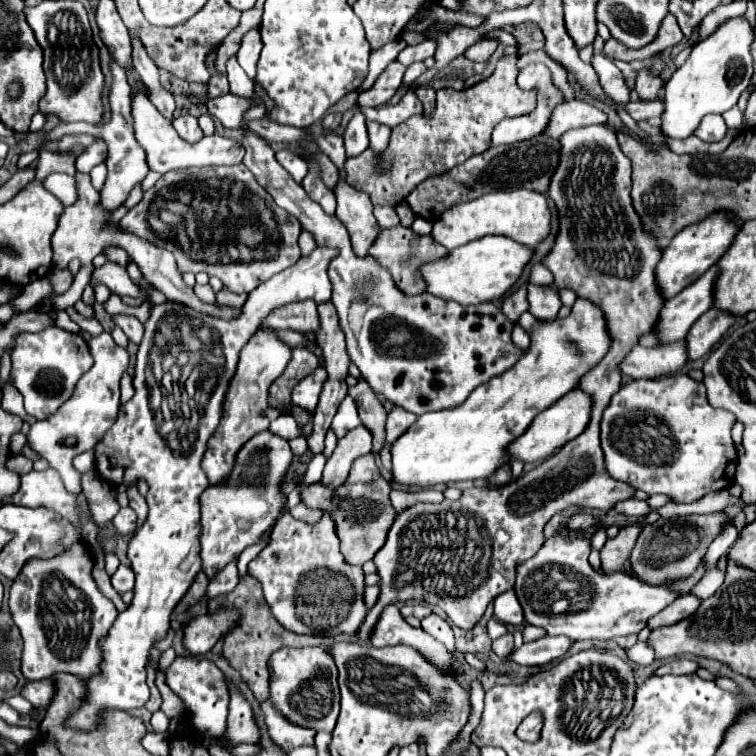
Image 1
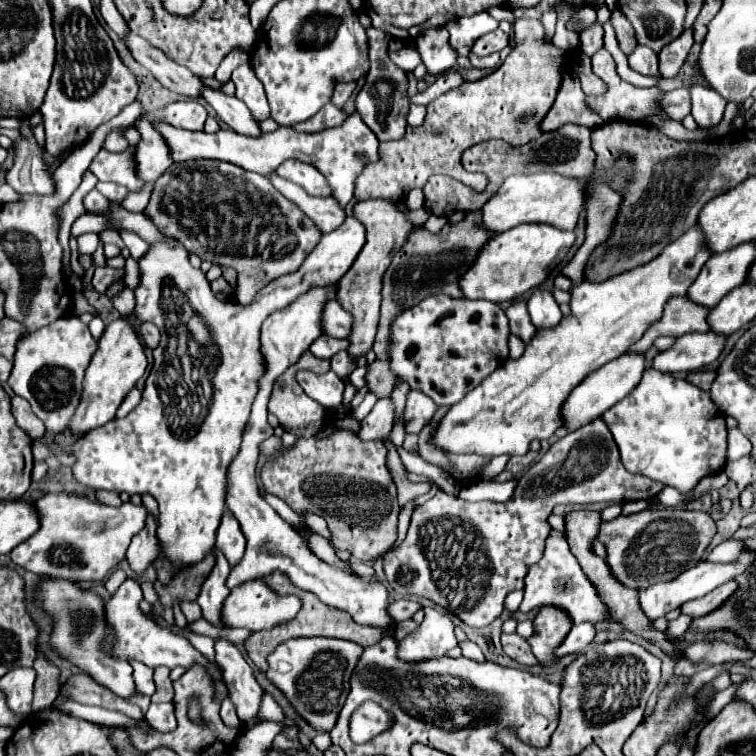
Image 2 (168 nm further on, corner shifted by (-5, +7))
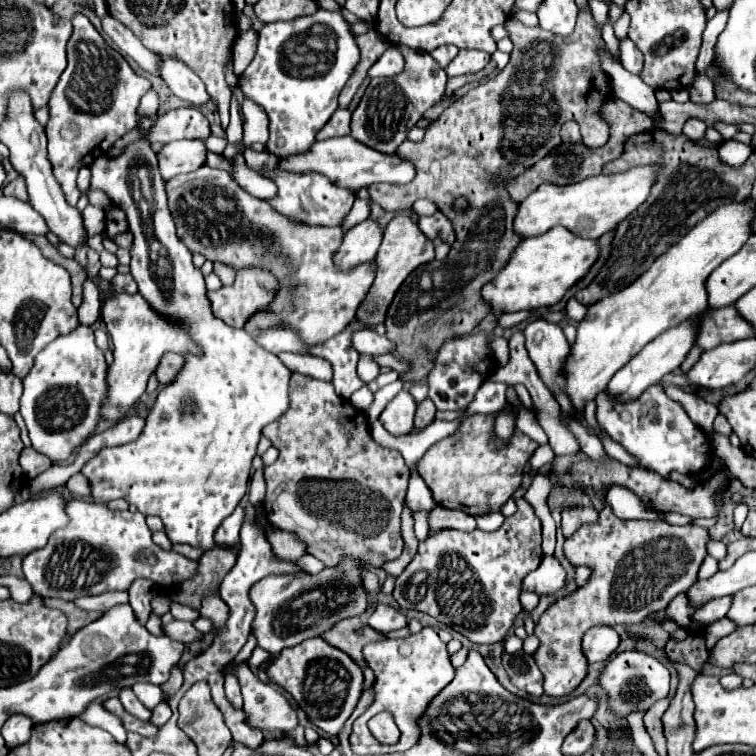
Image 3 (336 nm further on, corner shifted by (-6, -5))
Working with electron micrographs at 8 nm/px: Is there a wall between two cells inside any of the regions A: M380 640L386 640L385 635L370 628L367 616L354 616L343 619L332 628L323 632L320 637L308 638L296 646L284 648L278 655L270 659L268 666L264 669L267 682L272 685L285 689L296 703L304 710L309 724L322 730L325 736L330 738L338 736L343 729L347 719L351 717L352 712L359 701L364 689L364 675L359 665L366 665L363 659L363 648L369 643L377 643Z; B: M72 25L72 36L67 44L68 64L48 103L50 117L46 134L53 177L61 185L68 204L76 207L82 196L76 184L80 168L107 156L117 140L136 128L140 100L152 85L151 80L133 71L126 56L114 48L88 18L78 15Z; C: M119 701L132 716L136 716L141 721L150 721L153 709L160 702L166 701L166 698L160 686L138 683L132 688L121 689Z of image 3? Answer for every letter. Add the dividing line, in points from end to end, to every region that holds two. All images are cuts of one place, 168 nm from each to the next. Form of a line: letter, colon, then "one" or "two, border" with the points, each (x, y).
A: two, border (320, 637), (334, 647), (342, 649), (358, 665)
B: one
C: two, border (132, 688), (134, 695), (151, 711)

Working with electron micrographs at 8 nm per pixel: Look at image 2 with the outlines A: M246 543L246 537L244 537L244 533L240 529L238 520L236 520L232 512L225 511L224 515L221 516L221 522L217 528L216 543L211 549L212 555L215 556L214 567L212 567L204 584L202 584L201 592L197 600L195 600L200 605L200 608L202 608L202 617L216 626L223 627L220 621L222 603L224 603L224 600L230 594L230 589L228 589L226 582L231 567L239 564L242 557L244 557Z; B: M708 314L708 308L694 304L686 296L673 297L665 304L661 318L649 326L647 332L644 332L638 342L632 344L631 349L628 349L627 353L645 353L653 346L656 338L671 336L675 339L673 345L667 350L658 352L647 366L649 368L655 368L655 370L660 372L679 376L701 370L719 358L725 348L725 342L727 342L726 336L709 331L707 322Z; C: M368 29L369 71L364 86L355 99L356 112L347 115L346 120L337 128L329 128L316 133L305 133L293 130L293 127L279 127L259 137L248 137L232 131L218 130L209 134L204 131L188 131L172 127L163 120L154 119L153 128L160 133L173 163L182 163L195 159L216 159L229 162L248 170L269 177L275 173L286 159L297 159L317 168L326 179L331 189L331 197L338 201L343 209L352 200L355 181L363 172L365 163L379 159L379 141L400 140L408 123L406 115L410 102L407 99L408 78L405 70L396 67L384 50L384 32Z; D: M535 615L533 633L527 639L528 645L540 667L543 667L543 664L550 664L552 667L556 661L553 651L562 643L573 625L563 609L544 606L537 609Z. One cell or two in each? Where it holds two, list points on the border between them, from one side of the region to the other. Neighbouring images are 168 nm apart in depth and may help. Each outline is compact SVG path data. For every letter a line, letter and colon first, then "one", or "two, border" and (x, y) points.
A: two, border (214, 545), (223, 555), (231, 566)
B: two, border (709, 331), (687, 332), (674, 338)
C: two, border (356, 110), (363, 123), (375, 135), (378, 141)
D: one

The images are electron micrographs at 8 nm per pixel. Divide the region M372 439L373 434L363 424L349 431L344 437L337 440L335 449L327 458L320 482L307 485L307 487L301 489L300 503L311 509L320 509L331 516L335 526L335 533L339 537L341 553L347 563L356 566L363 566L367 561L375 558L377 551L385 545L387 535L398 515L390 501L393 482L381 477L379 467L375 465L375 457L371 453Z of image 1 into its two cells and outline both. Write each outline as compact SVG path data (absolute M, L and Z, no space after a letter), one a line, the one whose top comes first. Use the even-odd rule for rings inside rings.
M363 424L337 440L332 454L327 458L320 482L330 489L340 487L348 477L353 461L372 451L373 434Z
M367 453L353 461L348 477L340 487L330 489L318 482L301 489L300 503L311 509L320 509L331 516L335 533L339 537L341 553L350 565L363 566L375 558L377 551L385 545L398 515L390 501L393 482L381 477L379 467L375 464L373 453Z

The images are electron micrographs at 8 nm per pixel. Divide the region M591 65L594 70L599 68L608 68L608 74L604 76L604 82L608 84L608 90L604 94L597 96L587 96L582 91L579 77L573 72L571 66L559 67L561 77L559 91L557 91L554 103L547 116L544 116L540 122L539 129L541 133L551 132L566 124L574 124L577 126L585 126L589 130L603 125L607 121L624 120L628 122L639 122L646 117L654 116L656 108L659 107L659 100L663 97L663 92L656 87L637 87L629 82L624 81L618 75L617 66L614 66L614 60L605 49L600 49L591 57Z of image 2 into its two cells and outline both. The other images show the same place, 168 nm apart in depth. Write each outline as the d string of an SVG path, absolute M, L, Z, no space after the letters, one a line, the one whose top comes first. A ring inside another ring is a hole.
M600 49L591 57L591 65L594 70L599 68L608 68L608 74L604 76L604 82L608 84L608 90L604 94L597 96L585 95L585 106L591 111L596 112L606 122L613 120L624 120L628 122L639 122L639 120L646 119L646 117L654 116L656 108L659 107L659 100L663 97L663 92L656 87L637 87L629 82L624 81L618 75L617 66L614 66L614 60L605 49Z
M571 66L559 67L561 77L559 91L547 116L540 122L541 133L551 132L566 124L585 126L589 130L603 125L606 121L596 112L585 106L585 94L580 86L579 77Z

